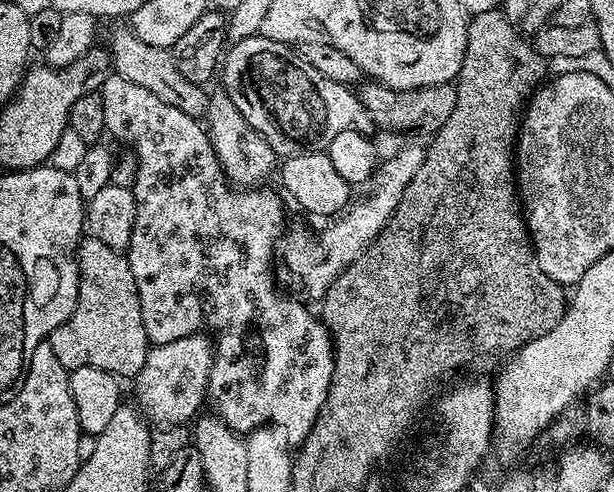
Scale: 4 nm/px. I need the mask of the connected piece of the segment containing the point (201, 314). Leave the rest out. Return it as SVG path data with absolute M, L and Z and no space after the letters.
M115 73L105 77L104 85L99 87L98 92L102 96L102 109L106 111L105 131L109 135L113 134L114 137L121 138L137 156L136 178L130 187L137 201L136 215L134 232L130 236L126 257L130 264L130 272L134 272L134 284L138 284L138 300L142 304L142 324L146 328L149 343L152 346L170 344L170 340L182 340L191 334L217 330L220 335L215 335L214 338L214 357L206 395L210 406L212 402L211 409L216 417L224 421L237 434L247 436L260 426L271 424L279 426L289 436L297 434L297 439L304 439L315 424L316 417L319 416L322 404L328 395L336 363L336 351L332 344L332 331L324 322L317 315L315 318L302 303L295 302L294 299L287 298L286 295L276 291L276 278L272 275L272 253L276 250L276 241L284 234L285 199L279 193L276 195L272 190L264 190L268 188L237 188L229 182L224 169L220 167L212 141L208 138L207 129L186 112L178 112L174 104L166 104L158 100L154 92L146 92L146 88L141 88L139 84L134 84Z

